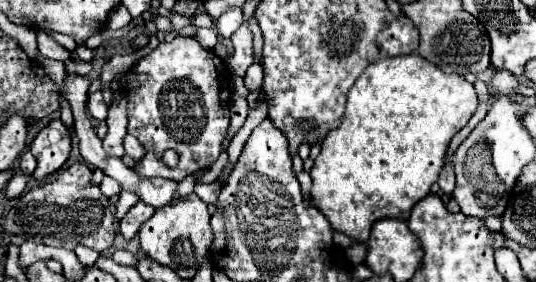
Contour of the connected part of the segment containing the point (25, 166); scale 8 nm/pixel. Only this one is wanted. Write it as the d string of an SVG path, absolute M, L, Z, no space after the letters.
M26 150L22 156L20 156L20 170L24 174L34 174L34 168L36 168L36 158L32 156L30 150Z

